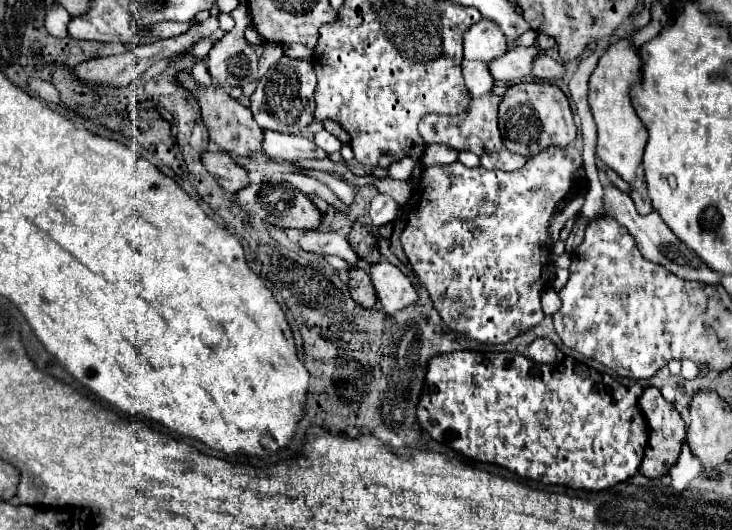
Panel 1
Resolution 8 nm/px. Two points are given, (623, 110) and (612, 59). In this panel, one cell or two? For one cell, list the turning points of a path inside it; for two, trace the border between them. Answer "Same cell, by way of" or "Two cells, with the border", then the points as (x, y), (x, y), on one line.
Same cell, by way of (618, 85)

